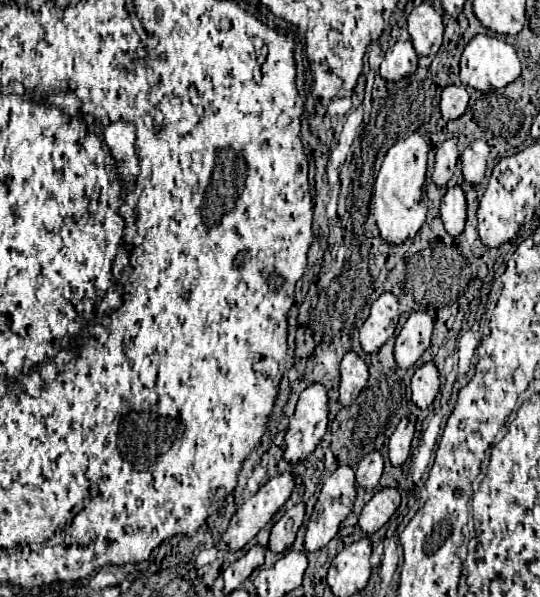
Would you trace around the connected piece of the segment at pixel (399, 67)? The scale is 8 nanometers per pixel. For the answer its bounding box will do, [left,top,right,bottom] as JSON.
[380,42,418,82]

